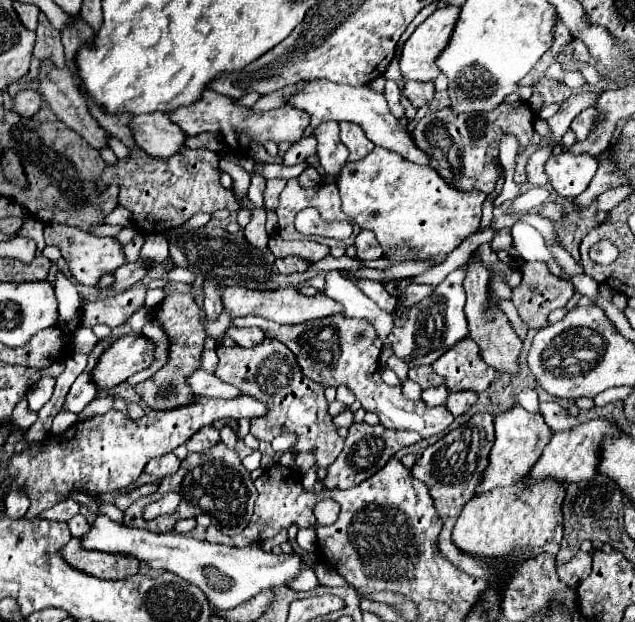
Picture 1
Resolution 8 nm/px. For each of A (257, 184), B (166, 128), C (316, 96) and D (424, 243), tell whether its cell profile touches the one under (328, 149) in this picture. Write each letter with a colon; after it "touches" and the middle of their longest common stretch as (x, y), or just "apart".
A: apart
B: apart
C: touches (325, 121)
D: touches (342, 170)

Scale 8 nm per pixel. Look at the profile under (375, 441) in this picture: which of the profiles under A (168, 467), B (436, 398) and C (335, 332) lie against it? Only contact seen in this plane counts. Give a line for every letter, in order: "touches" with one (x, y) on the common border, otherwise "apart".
A: apart
B: apart
C: touches (401, 430)

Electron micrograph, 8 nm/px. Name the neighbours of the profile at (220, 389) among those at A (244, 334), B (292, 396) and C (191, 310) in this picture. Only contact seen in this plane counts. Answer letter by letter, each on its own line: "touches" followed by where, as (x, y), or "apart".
A: apart
B: touches (228, 383)
C: touches (187, 383)

